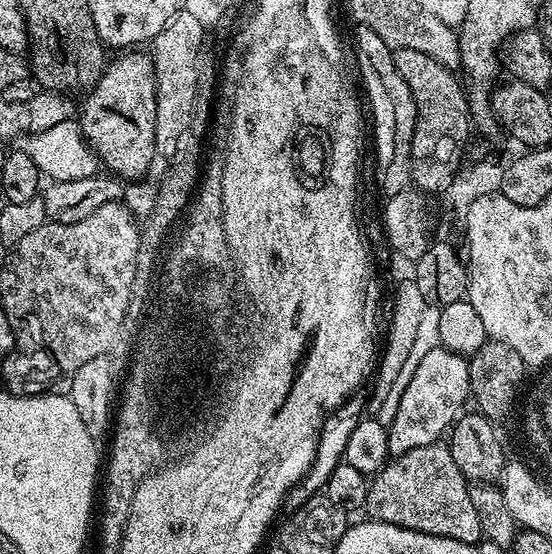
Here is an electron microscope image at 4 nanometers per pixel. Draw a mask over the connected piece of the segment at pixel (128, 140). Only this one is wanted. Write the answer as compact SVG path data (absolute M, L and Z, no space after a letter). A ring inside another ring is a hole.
M127 51L104 68L94 89L86 94L83 114L77 117L83 137L95 156L120 179L143 177L157 161L155 124L157 123L157 87L155 64L143 51Z

